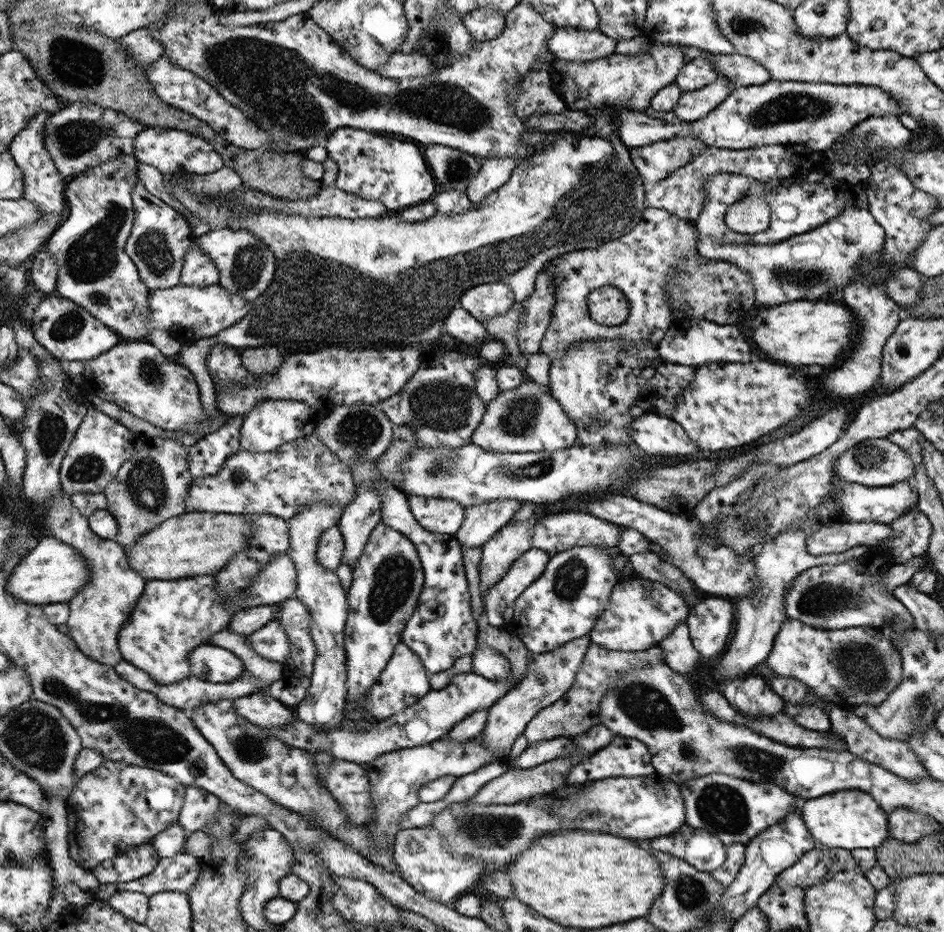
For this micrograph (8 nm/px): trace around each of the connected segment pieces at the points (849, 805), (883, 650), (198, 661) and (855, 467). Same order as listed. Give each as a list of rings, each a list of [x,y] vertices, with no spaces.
[[[860,790],[832,791],[820,798],[806,799],[801,808],[802,818],[818,845],[828,848],[854,850],[854,848],[880,847],[889,836],[887,812],[870,796]]]
[[[788,619],[781,624],[765,661],[774,676],[787,676],[803,682],[821,700],[840,708],[876,708],[900,684],[903,673],[901,660],[900,651],[881,629],[817,629],[799,620]]]
[[[206,643],[192,649],[190,663],[192,676],[212,683],[235,681],[246,670],[239,655],[227,647]]]
[[[887,438],[868,439],[855,444],[842,455],[838,455],[833,463],[833,472],[840,481],[862,483],[874,488],[892,486],[904,482],[915,475],[915,462],[901,446],[890,442]]]

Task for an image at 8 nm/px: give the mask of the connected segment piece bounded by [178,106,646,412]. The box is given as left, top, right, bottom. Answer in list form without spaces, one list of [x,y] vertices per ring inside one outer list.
[[[599,106],[599,108],[588,108],[586,109],[586,112],[593,118],[593,124],[591,126],[586,126],[582,128],[581,130],[576,130],[572,133],[566,133],[564,130],[558,130],[556,132],[552,133],[547,133],[547,138],[543,141],[543,143],[537,145],[538,149],[536,149],[535,153],[530,155],[528,158],[524,158],[521,162],[519,162],[518,165],[516,165],[516,168],[512,171],[512,174],[510,175],[510,178],[502,185],[499,187],[498,190],[495,190],[494,192],[491,192],[480,204],[472,204],[471,207],[468,210],[465,210],[462,214],[439,214],[437,213],[434,216],[431,216],[430,218],[426,218],[422,222],[404,222],[403,218],[400,218],[398,215],[398,212],[395,213],[389,213],[387,215],[384,215],[382,217],[378,218],[342,218],[341,216],[325,216],[322,218],[321,216],[298,216],[296,214],[284,214],[283,212],[275,212],[275,210],[257,210],[257,212],[247,212],[245,216],[237,216],[233,222],[231,222],[228,227],[230,229],[240,229],[240,230],[246,230],[252,232],[256,238],[260,238],[262,240],[263,244],[266,244],[268,248],[270,248],[270,252],[272,252],[273,256],[275,257],[276,260],[276,272],[273,281],[269,284],[269,288],[266,289],[266,291],[254,302],[253,310],[251,313],[249,313],[246,317],[243,318],[242,321],[239,323],[236,323],[235,325],[232,325],[229,329],[223,330],[222,332],[219,332],[216,336],[213,336],[212,338],[202,338],[196,342],[184,342],[183,347],[181,348],[181,351],[179,352],[180,360],[182,360],[180,363],[178,363],[180,366],[184,366],[188,368],[193,374],[195,374],[195,380],[196,383],[200,382],[200,386],[204,386],[204,406],[203,410],[207,410],[207,412],[214,412],[215,409],[218,408],[218,402],[216,399],[215,395],[215,390],[214,390],[214,383],[212,383],[212,378],[210,375],[208,375],[208,369],[206,369],[206,357],[208,356],[209,350],[211,349],[211,346],[214,346],[214,344],[222,343],[222,344],[227,344],[228,346],[231,347],[236,347],[239,350],[243,349],[250,349],[250,348],[256,348],[256,347],[272,347],[274,346],[273,344],[278,344],[278,342],[288,342],[288,340],[312,340],[312,342],[326,342],[328,346],[340,346],[340,348],[350,348],[350,344],[358,344],[358,348],[380,348],[381,346],[384,347],[401,347],[401,346],[414,346],[418,344],[427,344],[430,341],[434,340],[435,338],[440,337],[440,331],[443,328],[444,321],[446,320],[446,317],[451,314],[452,310],[456,308],[456,304],[459,303],[461,300],[461,297],[470,289],[473,288],[474,286],[478,286],[479,284],[484,284],[484,283],[493,283],[493,282],[505,282],[509,288],[512,290],[512,293],[514,294],[515,298],[515,303],[521,303],[524,304],[524,301],[526,299],[530,298],[530,295],[532,295],[532,292],[534,292],[535,288],[535,280],[538,278],[538,273],[540,273],[543,269],[544,266],[547,262],[552,262],[552,260],[556,259],[557,257],[560,257],[561,255],[567,254],[567,253],[572,253],[575,251],[582,251],[582,250],[587,250],[587,249],[596,249],[598,246],[604,245],[605,243],[617,240],[618,238],[624,237],[625,235],[628,235],[630,231],[632,231],[642,220],[642,213],[644,210],[644,207],[646,207],[646,201],[645,201],[645,193],[646,191],[644,190],[643,187],[643,182],[642,179],[640,178],[640,175],[638,174],[638,171],[636,170],[636,167],[634,166],[634,163],[632,162],[631,156],[630,156],[630,148],[626,146],[620,139],[619,136],[617,135],[617,114],[622,110],[626,109],[627,111],[636,111],[636,110],[631,110],[628,106]]]

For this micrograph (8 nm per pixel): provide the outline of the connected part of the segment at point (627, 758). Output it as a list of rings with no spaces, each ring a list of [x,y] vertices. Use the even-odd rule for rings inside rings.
[[[615,736],[613,740],[602,750],[594,752],[588,758],[579,760],[570,770],[568,778],[566,778],[566,788],[574,785],[582,785],[587,781],[604,780],[604,778],[638,778],[648,777],[656,774],[656,769],[651,763],[652,755],[650,750],[640,740],[631,737]]]

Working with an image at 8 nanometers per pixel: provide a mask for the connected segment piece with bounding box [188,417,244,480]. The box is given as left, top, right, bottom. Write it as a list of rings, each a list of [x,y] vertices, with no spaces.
[[[244,417],[231,418],[216,432],[207,433],[205,437],[193,443],[188,454],[188,465],[193,480],[218,473],[231,454],[242,450],[243,420]]]

